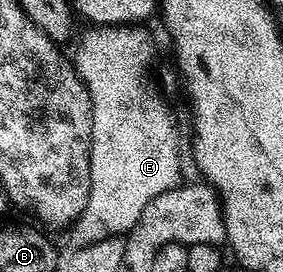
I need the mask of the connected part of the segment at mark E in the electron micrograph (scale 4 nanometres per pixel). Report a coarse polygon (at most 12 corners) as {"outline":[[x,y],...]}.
{"outline":[[141,24],[94,25],[91,192],[73,250],[128,234],[182,185]]}

